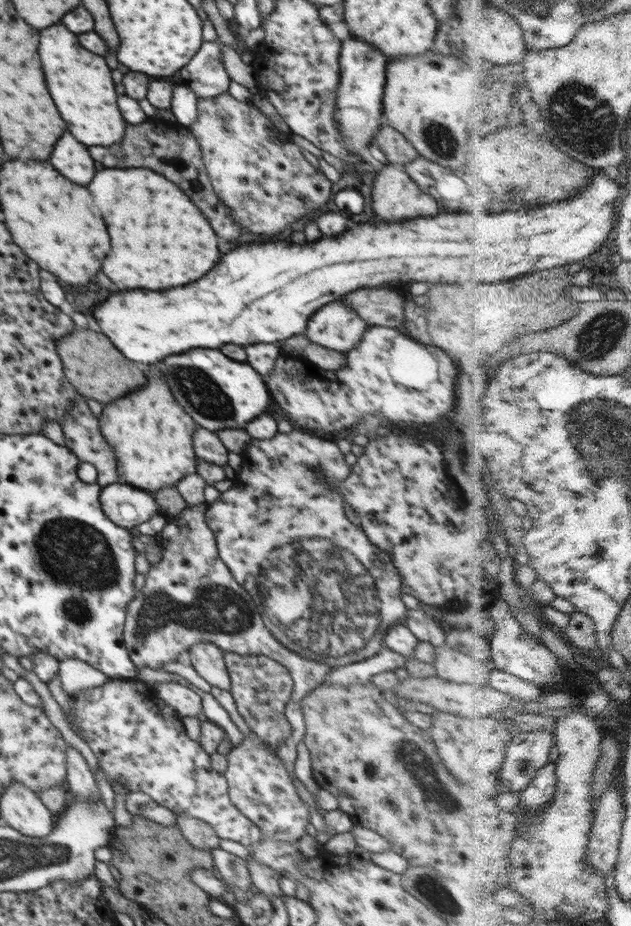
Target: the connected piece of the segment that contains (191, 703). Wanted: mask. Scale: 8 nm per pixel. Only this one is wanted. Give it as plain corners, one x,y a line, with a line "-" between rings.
179,682
160,683
155,688
157,696
181,716
197,716
202,712
201,697

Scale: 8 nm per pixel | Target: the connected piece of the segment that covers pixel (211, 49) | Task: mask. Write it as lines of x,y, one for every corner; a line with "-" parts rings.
218,40
203,41
198,52
180,71
182,84
190,88
198,100
228,93
231,79
224,68
220,46

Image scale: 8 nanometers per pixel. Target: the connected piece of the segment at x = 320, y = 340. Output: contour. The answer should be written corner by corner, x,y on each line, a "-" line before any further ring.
341,299
330,302
311,316
305,337
314,344
348,353
358,347
368,324

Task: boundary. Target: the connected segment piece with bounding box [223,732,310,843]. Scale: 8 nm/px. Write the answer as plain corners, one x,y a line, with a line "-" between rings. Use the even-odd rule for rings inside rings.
254,732
245,736
240,745
232,747
225,755
228,768
223,775
229,788
232,804
260,827
261,839
295,843
307,833
310,809
296,792
288,770
275,753
268,751

